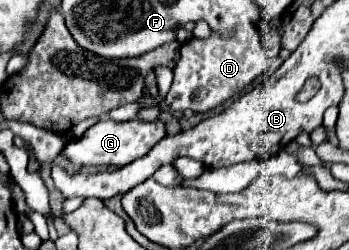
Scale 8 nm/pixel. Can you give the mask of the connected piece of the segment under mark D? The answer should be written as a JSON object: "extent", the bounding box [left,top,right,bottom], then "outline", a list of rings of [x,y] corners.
{"extent":[166,26,264,112],"outline":[[[242,26],[238,28],[236,36],[232,40],[222,40],[218,34],[212,34],[210,38],[206,40],[198,40],[198,38],[190,38],[188,42],[184,42],[180,46],[180,60],[174,68],[174,82],[172,82],[172,88],[170,92],[166,94],[166,104],[172,108],[172,110],[192,110],[192,112],[208,112],[208,110],[214,110],[216,106],[220,106],[222,102],[226,102],[228,98],[232,98],[234,94],[240,94],[260,72],[258,72],[258,66],[262,62],[262,56],[264,56],[264,46],[262,46],[262,40],[260,40],[260,34],[254,26]]]}

